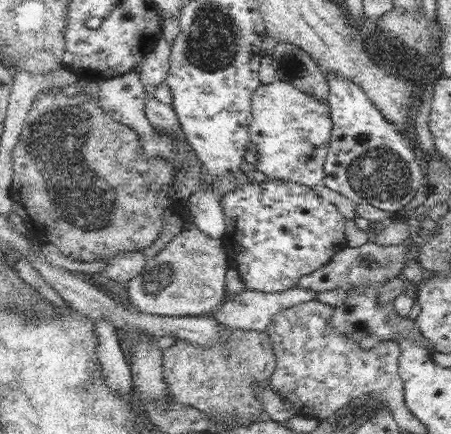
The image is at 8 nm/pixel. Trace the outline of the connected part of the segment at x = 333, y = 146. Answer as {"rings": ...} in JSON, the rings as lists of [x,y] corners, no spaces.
{"rings":[[[327,74],[330,90],[328,107],[333,124],[324,163],[324,184],[353,203],[371,203],[376,208],[396,212],[410,204],[420,186],[426,184],[423,163],[406,138],[389,123],[350,79]]]}

